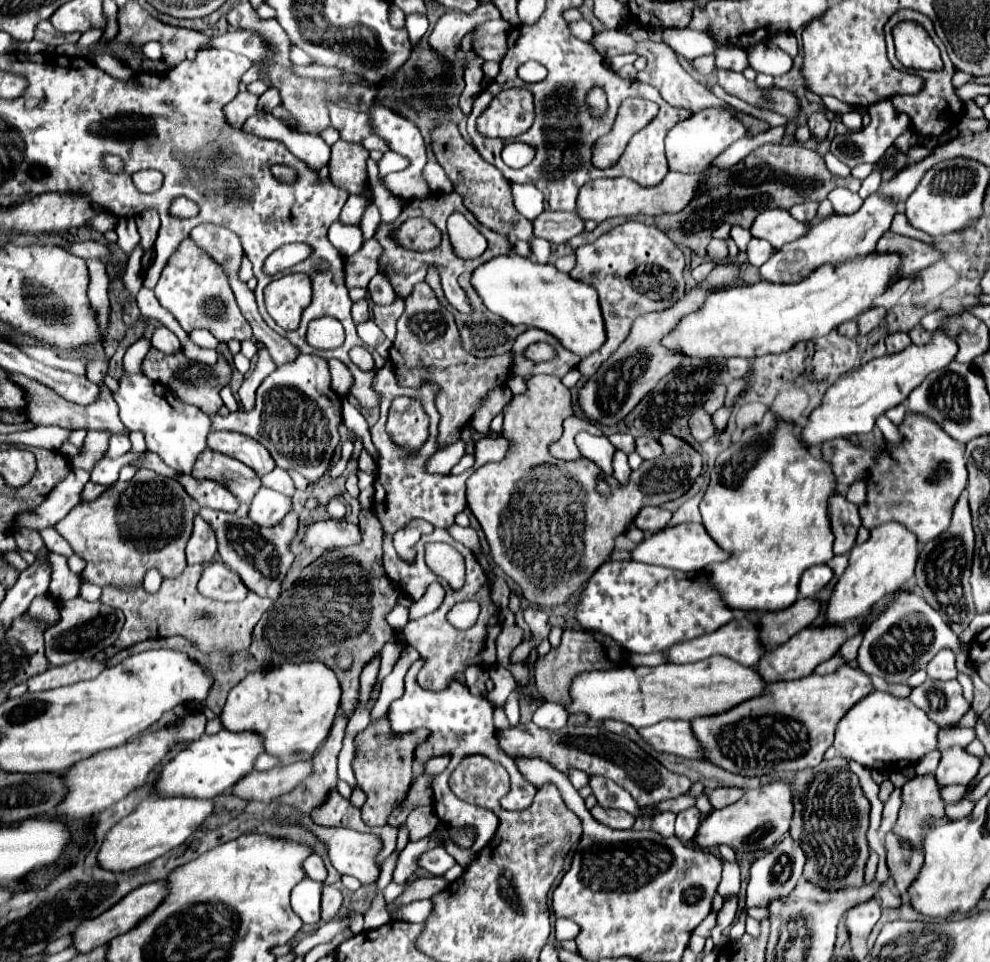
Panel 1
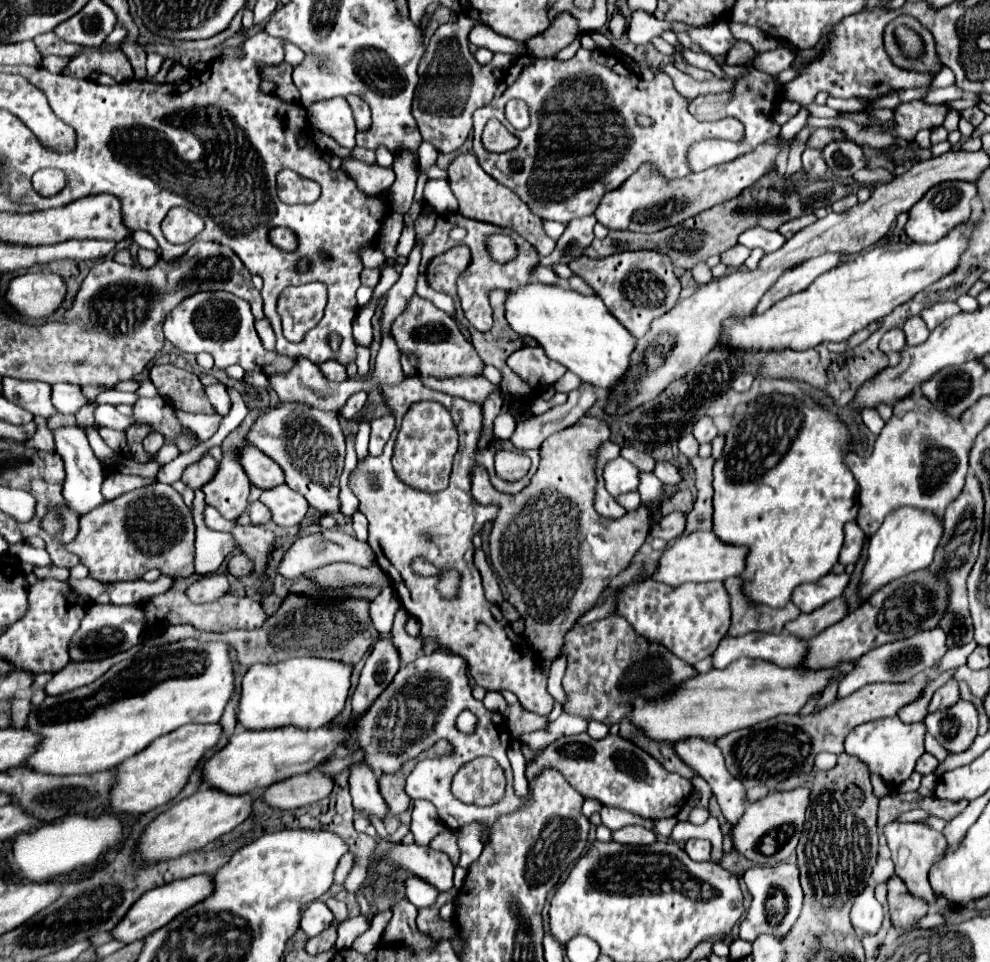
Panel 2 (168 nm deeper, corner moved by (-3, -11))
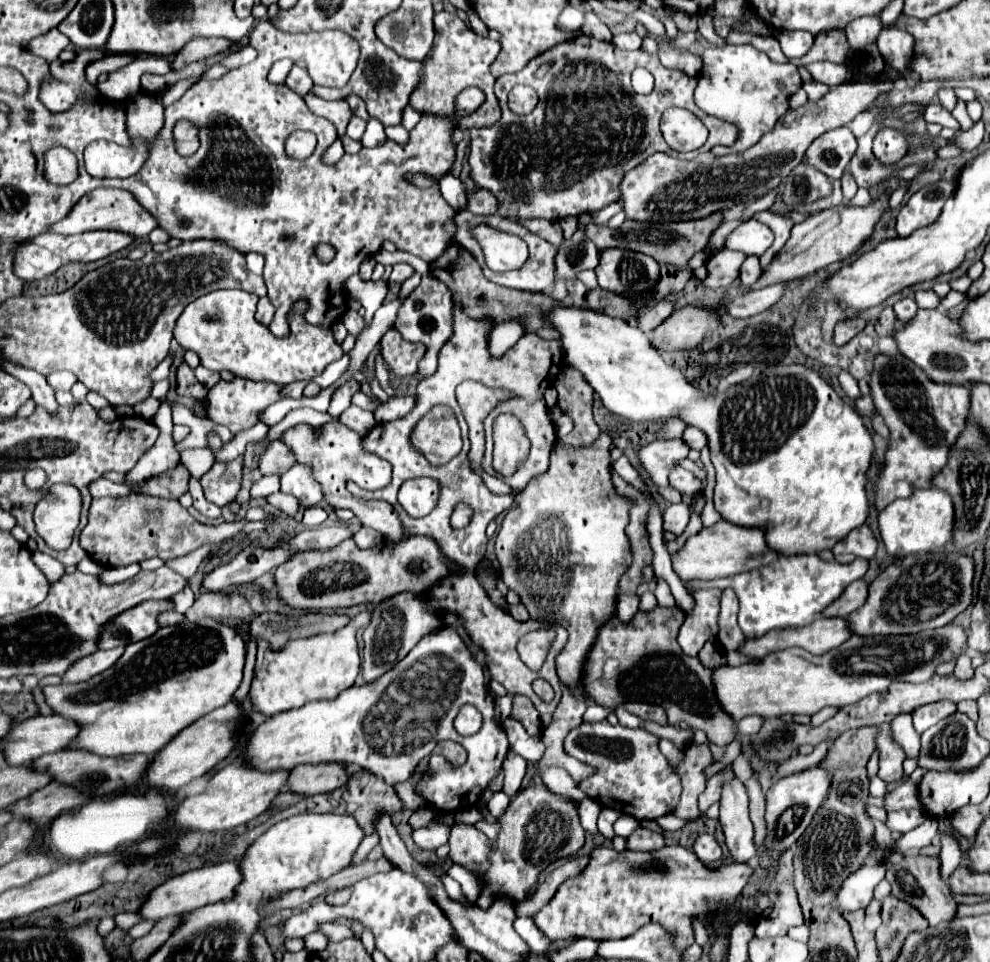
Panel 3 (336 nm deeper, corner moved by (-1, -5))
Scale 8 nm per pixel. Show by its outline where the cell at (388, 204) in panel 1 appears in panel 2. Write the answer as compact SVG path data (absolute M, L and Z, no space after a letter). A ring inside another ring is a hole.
M364 268L362 274L360 274L360 280L362 280L364 286L374 288L378 284L378 280L380 280L380 270L376 270L376 268Z

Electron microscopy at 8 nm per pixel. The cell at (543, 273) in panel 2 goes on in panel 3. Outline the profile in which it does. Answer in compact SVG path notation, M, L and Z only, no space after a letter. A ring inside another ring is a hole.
M570 280L568 282L568 290L570 290L570 300L576 308L582 308L586 304L586 292L588 288L580 282L580 280Z

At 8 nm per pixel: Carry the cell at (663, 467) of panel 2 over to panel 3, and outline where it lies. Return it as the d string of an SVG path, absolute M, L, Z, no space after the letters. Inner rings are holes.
M678 466L678 470L674 470L674 474L670 474L670 484L678 492L682 492L682 494L686 494L690 498L694 498L702 490L700 478L696 478L692 472L688 472L688 470L680 468L680 466Z

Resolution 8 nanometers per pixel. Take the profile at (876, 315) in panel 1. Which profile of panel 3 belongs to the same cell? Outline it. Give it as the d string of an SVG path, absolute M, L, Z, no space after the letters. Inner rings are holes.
M850 318L850 320L838 322L836 328L834 328L834 344L844 346L844 344L850 342L864 326L866 326L866 322L864 322L862 318Z

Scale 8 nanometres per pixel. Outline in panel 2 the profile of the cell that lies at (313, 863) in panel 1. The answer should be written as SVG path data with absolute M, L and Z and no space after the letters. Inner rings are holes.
M344 854L344 856L340 858L340 862L338 862L338 866L336 866L334 884L342 884L342 882L344 882L344 878L346 878L346 874L348 874L350 866L352 866L352 854Z

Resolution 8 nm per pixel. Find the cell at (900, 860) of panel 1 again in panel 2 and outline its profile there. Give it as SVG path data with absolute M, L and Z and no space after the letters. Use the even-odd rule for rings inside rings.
M896 874L886 884L888 884L888 906L892 922L898 922L904 928L912 928L912 924L928 912L928 902L910 894L910 890Z

